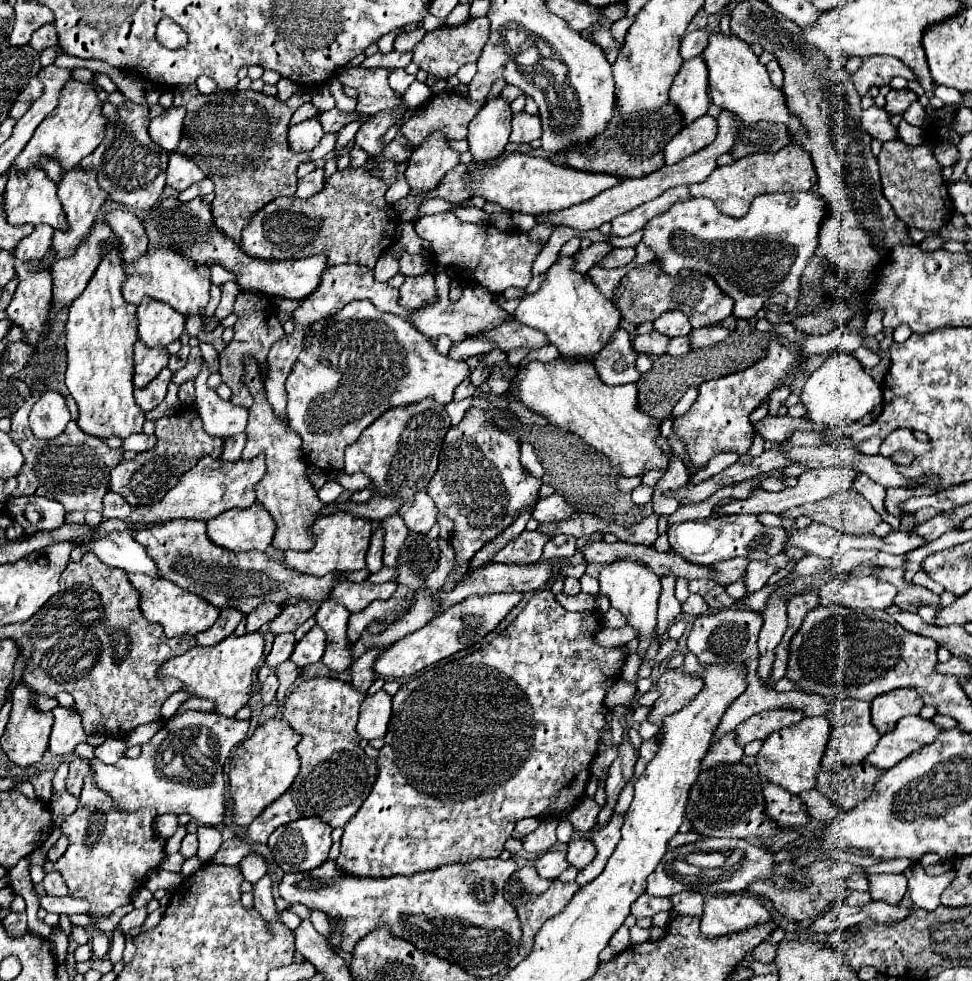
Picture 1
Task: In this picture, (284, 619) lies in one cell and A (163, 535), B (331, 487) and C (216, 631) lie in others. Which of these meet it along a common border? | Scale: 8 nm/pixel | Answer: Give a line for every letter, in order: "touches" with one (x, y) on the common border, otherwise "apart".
A: touches (309, 603)
B: apart
C: apart

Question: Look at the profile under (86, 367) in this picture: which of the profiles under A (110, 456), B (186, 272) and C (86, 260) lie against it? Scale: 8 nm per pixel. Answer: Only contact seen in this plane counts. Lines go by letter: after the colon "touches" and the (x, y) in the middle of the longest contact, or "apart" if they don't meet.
A: touches (88, 433)
B: touches (122, 286)
C: touches (94, 270)

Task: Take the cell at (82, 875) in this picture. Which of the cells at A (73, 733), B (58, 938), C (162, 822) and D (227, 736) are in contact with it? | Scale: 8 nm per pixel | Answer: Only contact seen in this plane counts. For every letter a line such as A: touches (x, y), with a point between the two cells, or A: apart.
A: apart
B: apart
C: touches (155, 832)
D: touches (101, 789)

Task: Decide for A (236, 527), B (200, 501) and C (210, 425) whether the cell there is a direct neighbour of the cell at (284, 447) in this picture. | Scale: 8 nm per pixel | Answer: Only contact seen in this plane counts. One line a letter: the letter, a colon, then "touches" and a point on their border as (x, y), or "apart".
A: touches (270, 517)
B: touches (264, 474)
C: touches (247, 420)

